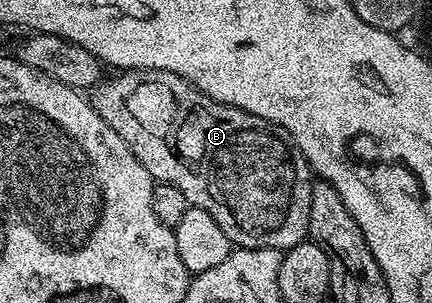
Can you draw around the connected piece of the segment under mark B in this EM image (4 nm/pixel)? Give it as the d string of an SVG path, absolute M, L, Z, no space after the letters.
M126 69L115 75L115 79L103 78L93 88L90 104L120 133L155 183L176 185L190 206L204 209L224 229L235 248L276 249L285 253L307 238L312 172L298 146L281 127L238 107L216 102L176 73Z

